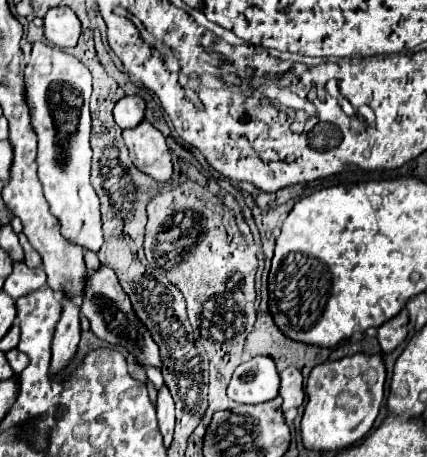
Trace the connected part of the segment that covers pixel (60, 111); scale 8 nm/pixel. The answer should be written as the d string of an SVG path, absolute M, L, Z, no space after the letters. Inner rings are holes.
M36 41L24 77L30 119L38 135L38 179L44 187L50 211L58 217L64 235L72 243L98 251L104 241L100 229L100 199L90 185L90 71L84 63L62 49ZM66 91L74 97L74 101L64 99Z

